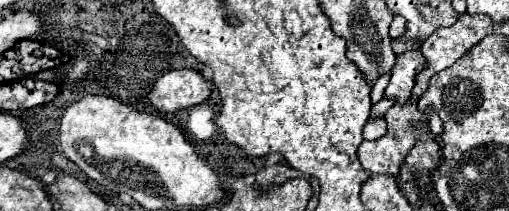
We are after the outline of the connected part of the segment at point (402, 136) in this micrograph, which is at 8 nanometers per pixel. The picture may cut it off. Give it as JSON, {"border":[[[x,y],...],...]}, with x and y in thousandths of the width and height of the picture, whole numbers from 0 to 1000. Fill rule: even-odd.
{"border":[[[809,460],[798,469],[794,488],[770,498],[754,545],[754,573],[758,573],[754,649],[747,649],[739,668],[711,668],[711,687],[703,697],[703,754],[719,810],[727,810],[735,829],[770,829],[770,839],[786,829],[786,791],[794,782],[794,754],[798,754],[806,697],[817,678],[817,659],[825,640],[825,616],[813,602],[813,583],[841,588],[841,564],[821,526],[817,498],[821,498],[821,469],[809,469]]]}

